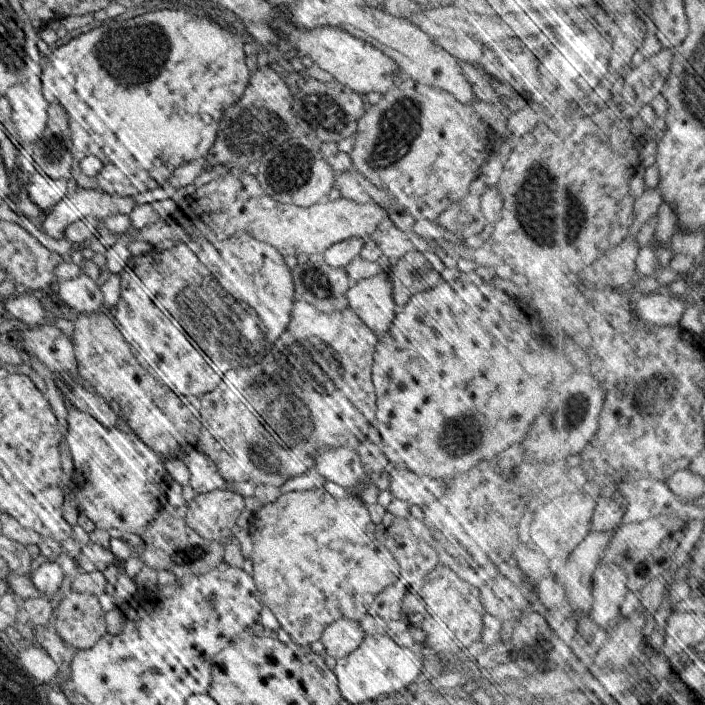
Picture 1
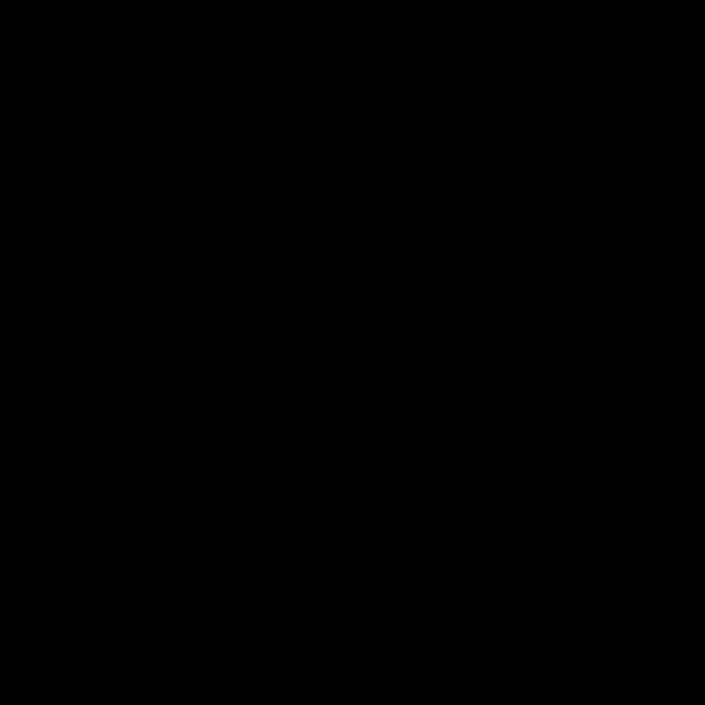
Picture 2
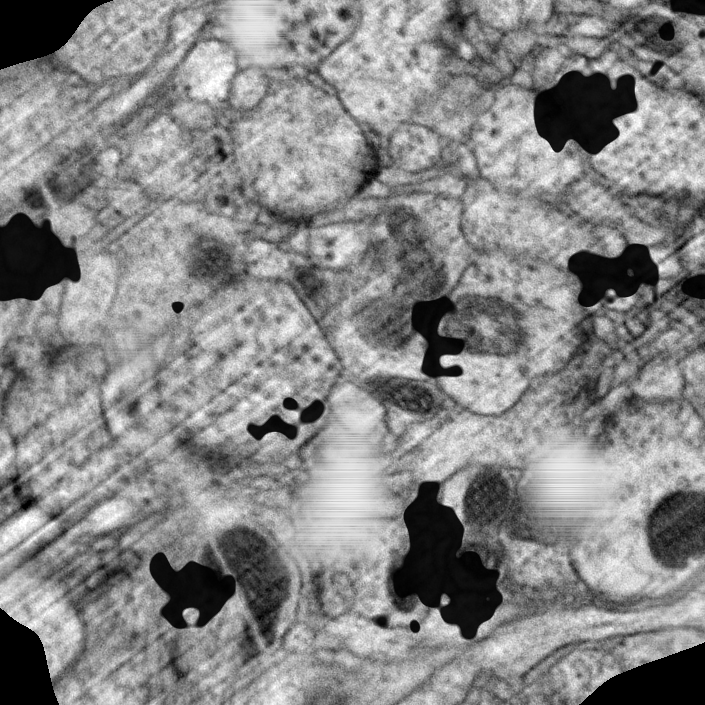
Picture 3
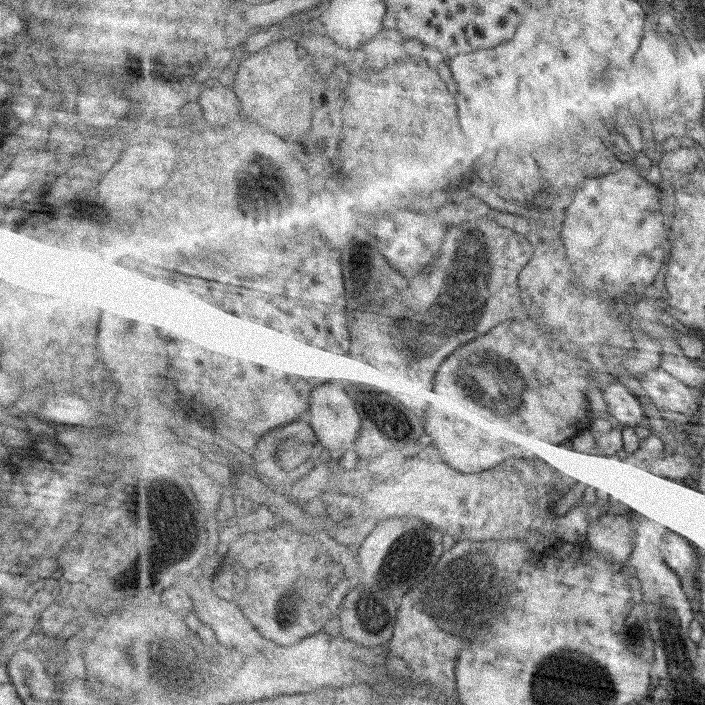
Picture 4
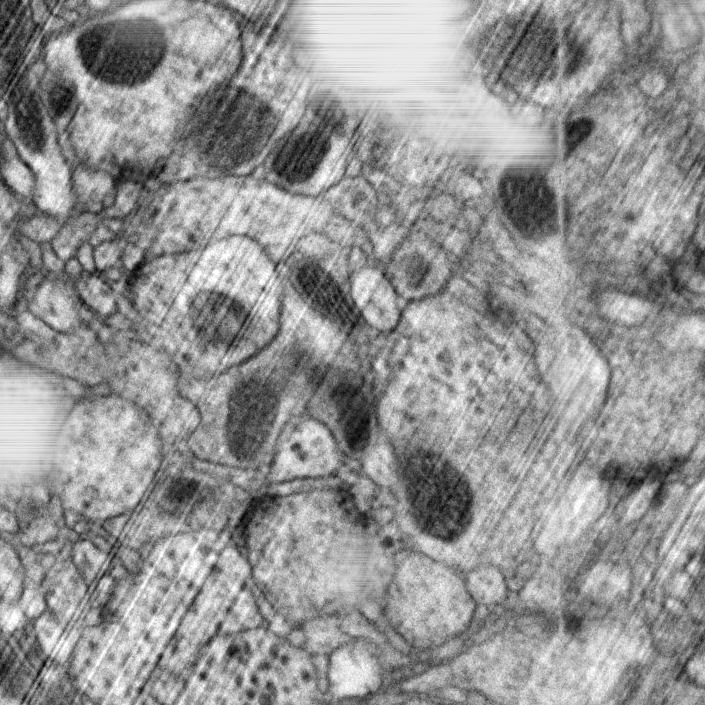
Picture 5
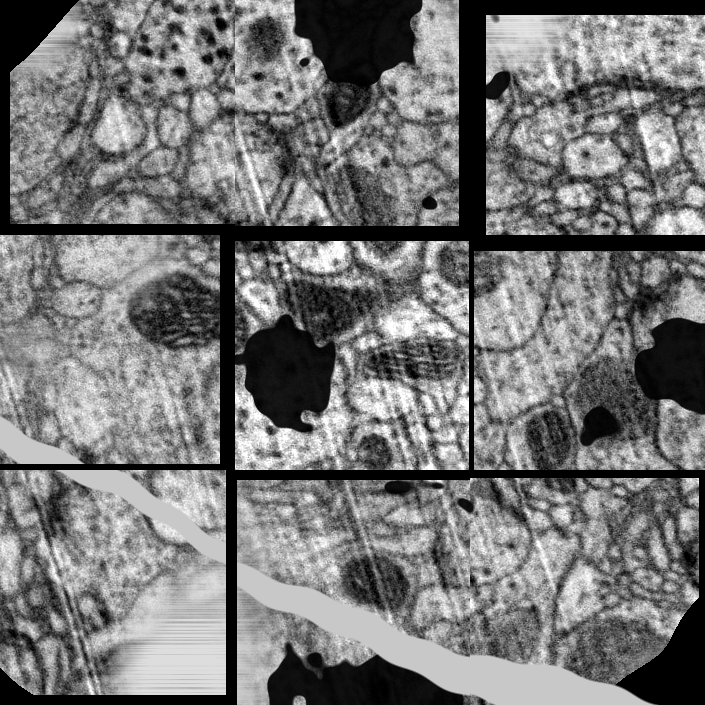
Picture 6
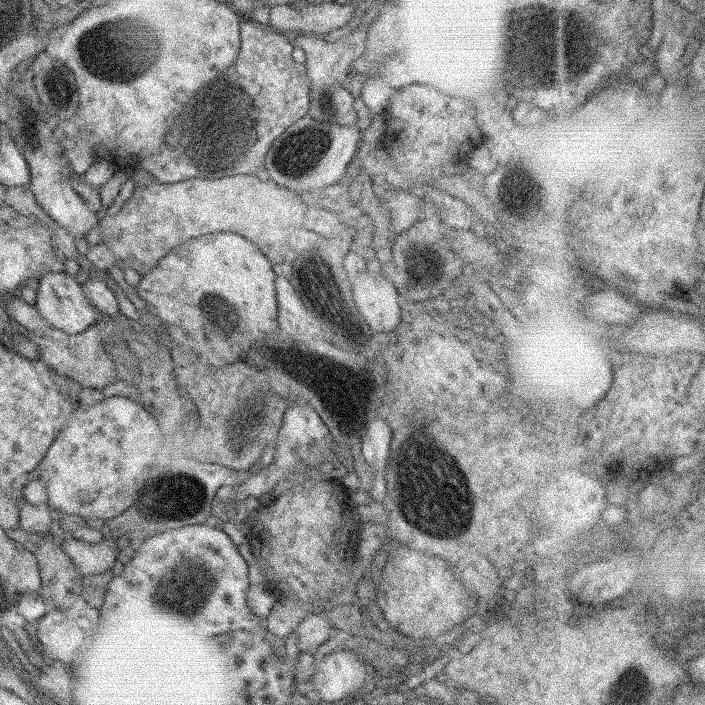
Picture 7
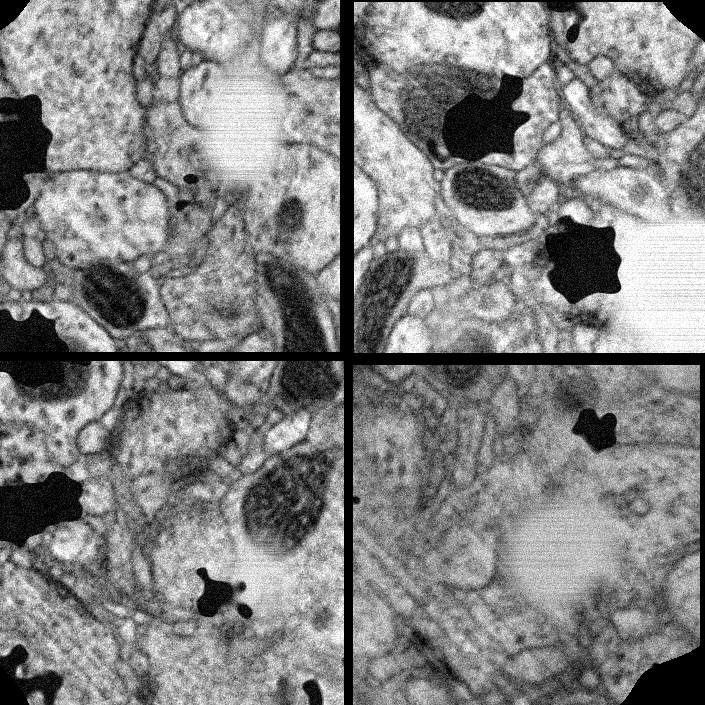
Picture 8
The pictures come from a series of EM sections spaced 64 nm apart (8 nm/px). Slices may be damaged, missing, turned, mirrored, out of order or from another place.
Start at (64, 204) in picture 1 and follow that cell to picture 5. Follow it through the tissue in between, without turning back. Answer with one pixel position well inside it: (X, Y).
(90, 186)

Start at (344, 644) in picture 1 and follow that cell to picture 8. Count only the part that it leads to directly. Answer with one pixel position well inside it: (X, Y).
(96, 496)

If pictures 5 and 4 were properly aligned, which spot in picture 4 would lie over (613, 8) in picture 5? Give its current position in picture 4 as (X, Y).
(92, 693)

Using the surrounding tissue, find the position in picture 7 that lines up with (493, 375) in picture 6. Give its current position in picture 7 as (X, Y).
(284, 238)

